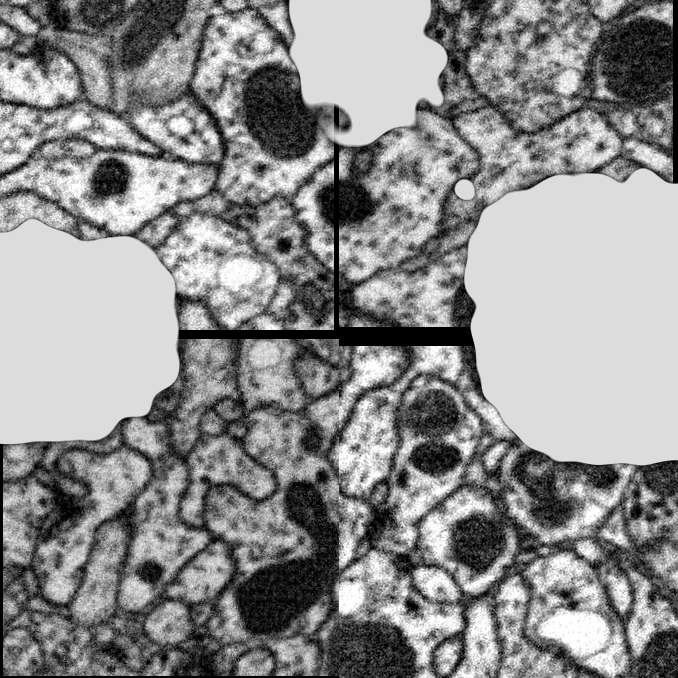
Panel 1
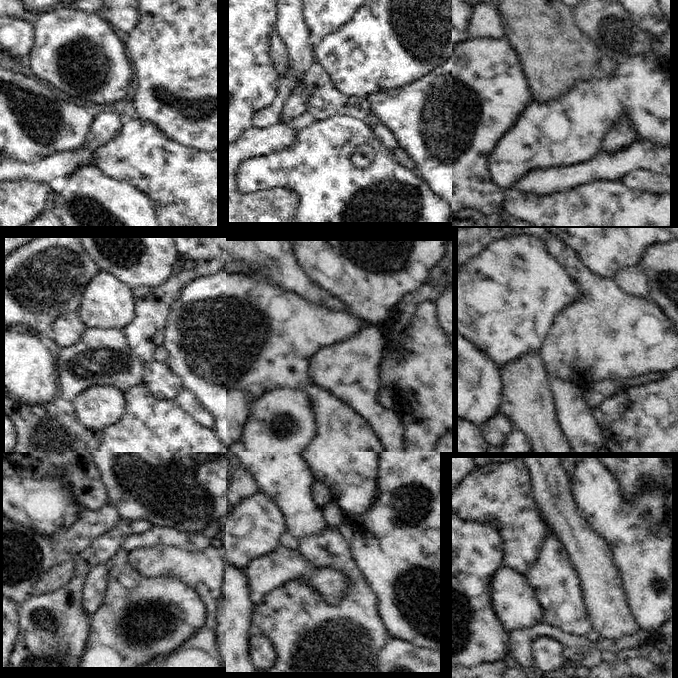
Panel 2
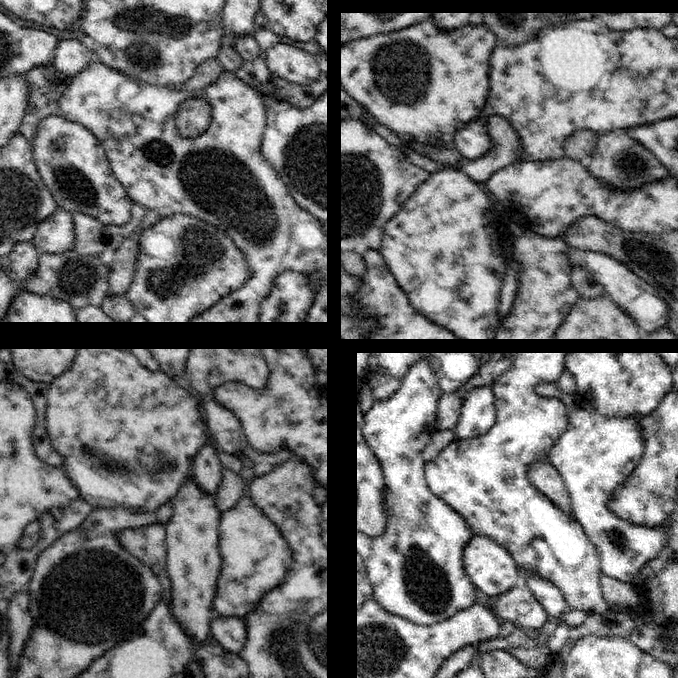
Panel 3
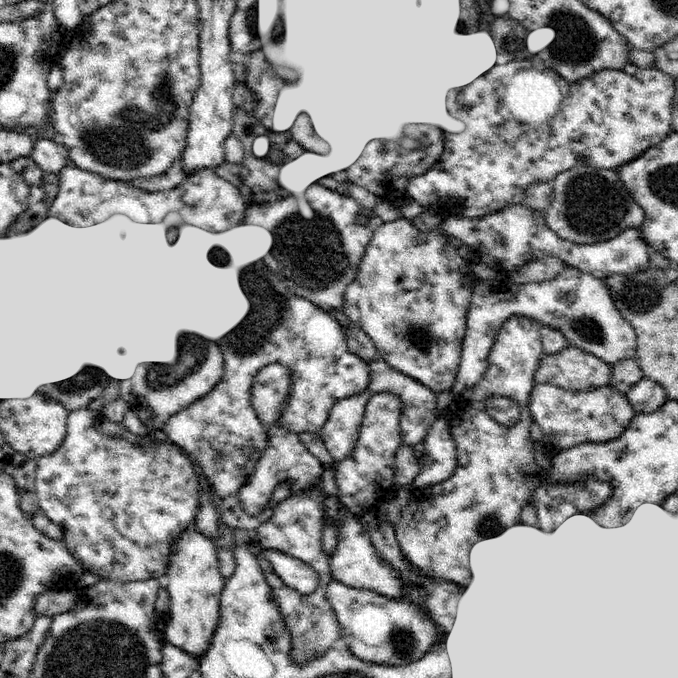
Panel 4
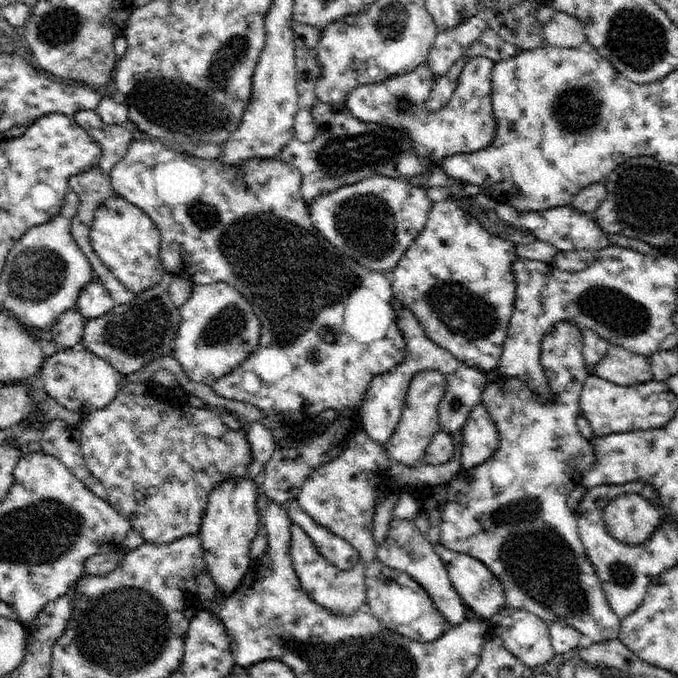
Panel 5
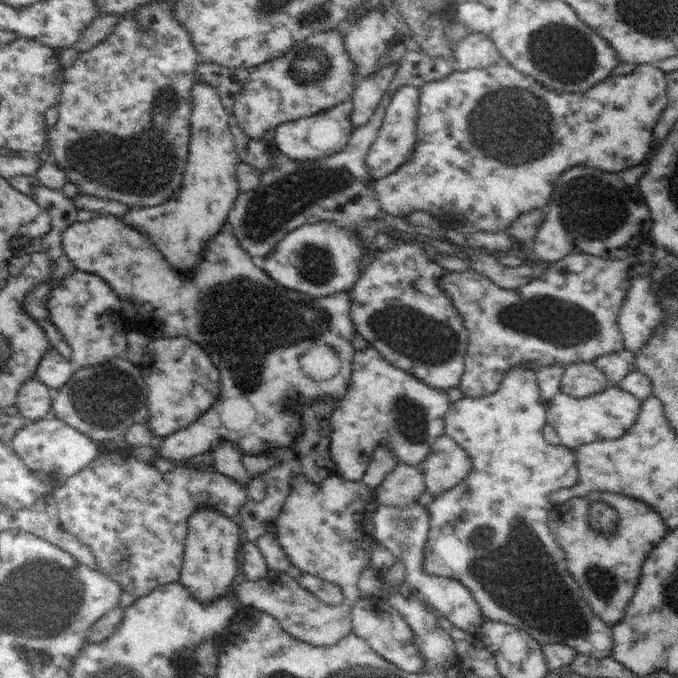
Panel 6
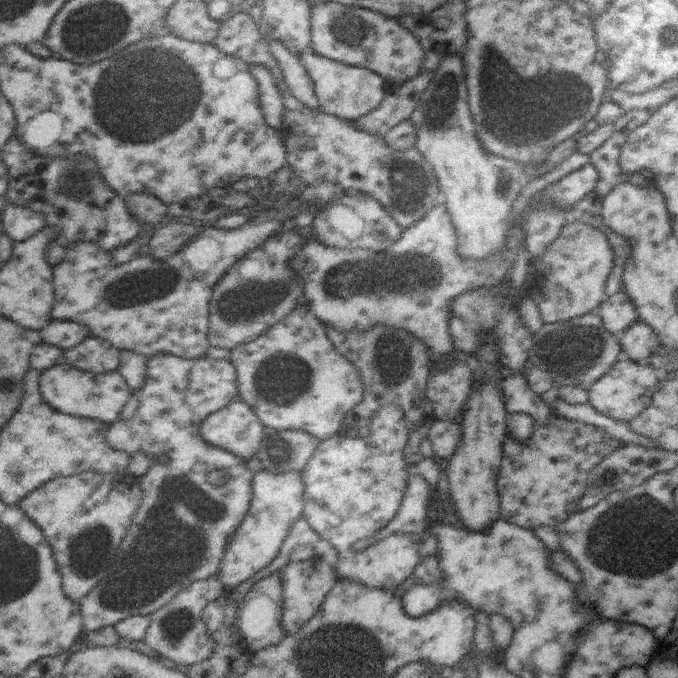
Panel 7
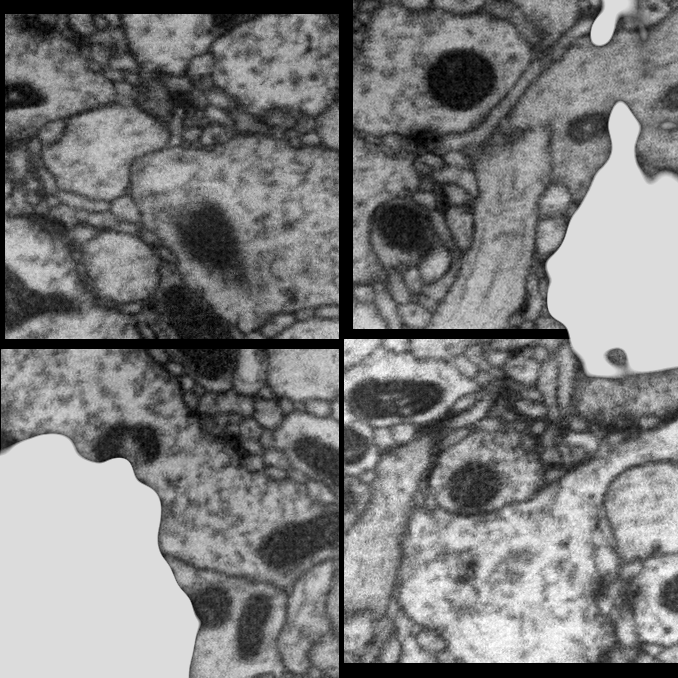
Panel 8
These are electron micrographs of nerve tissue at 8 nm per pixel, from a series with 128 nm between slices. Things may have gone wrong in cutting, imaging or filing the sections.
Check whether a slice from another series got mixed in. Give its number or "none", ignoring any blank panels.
8

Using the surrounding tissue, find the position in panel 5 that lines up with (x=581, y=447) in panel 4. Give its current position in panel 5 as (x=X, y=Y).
(x=623, y=439)

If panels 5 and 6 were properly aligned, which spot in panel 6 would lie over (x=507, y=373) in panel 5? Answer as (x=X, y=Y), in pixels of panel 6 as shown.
(x=469, y=396)

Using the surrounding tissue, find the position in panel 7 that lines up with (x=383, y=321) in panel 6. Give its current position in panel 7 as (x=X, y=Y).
(x=289, y=281)

